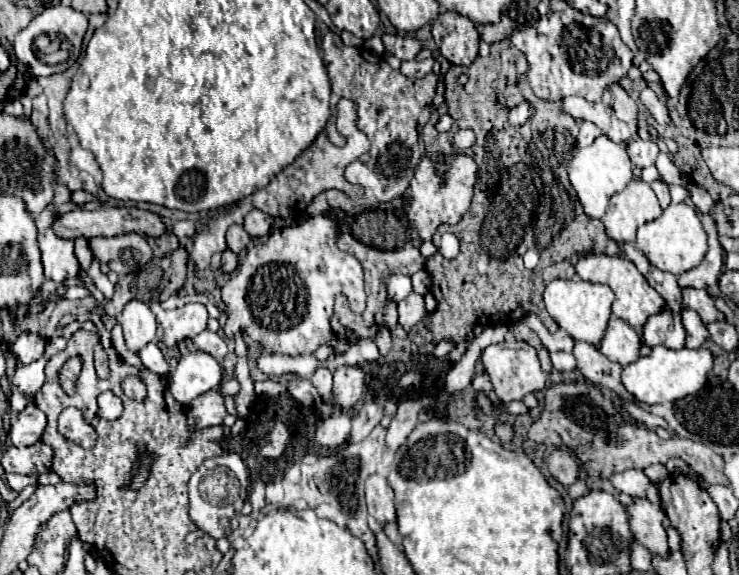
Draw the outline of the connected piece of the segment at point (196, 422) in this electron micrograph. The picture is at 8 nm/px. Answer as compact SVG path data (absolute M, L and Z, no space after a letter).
M214 387L206 391L204 395L196 397L190 407L188 407L188 425L194 429L210 427L210 425L220 425L222 419L226 417L226 407L224 407L224 397L220 393L220 387Z

